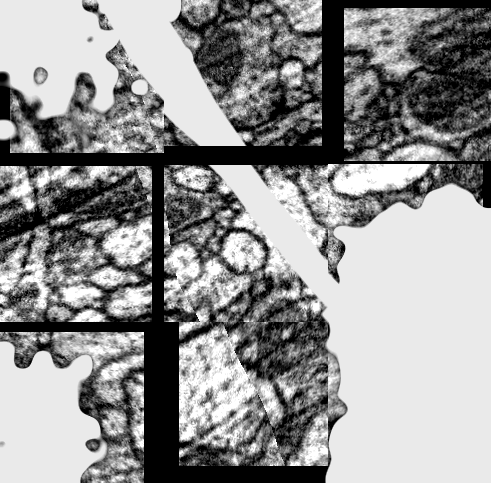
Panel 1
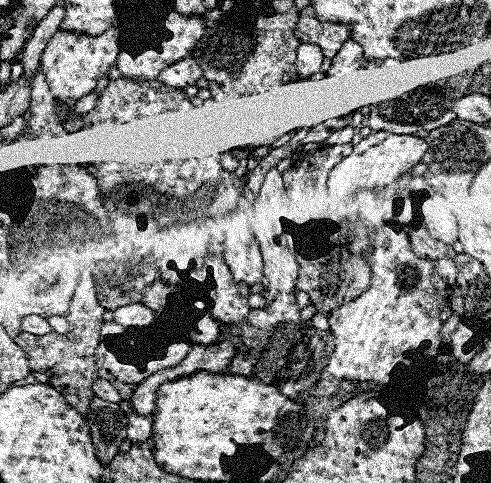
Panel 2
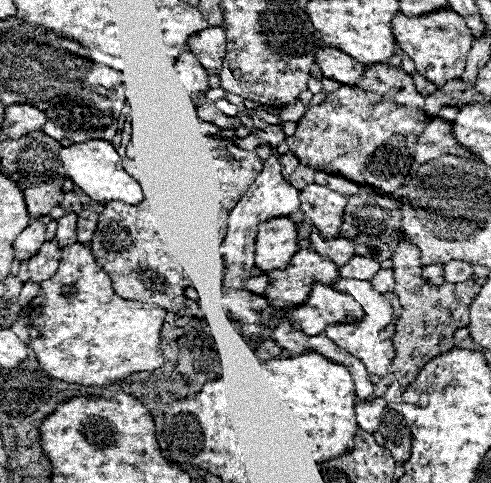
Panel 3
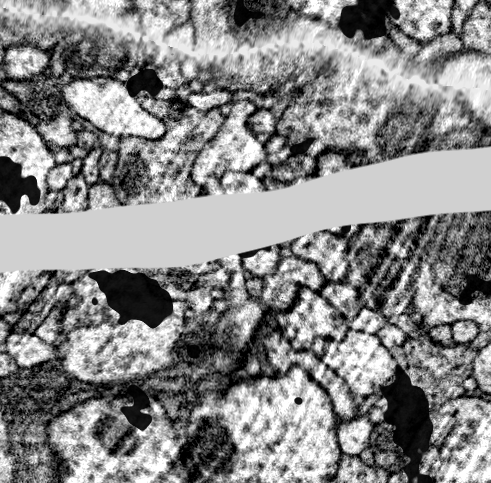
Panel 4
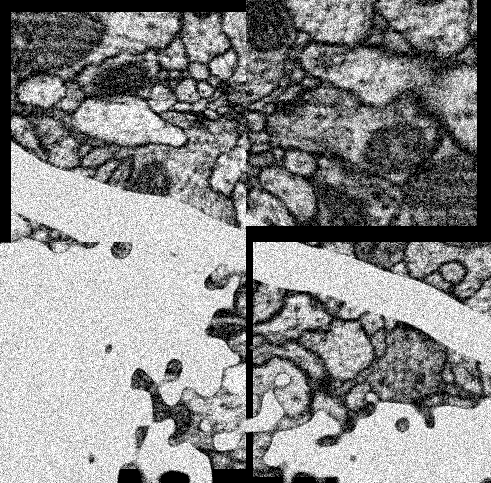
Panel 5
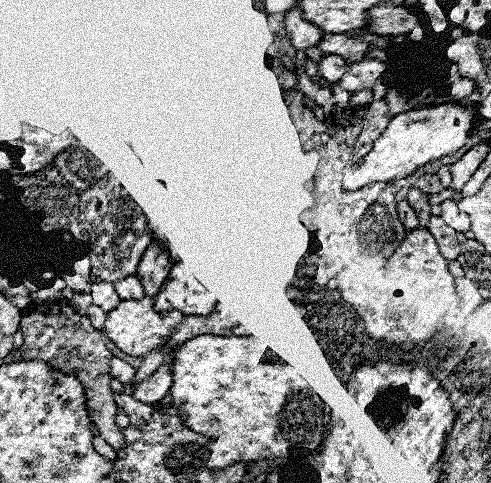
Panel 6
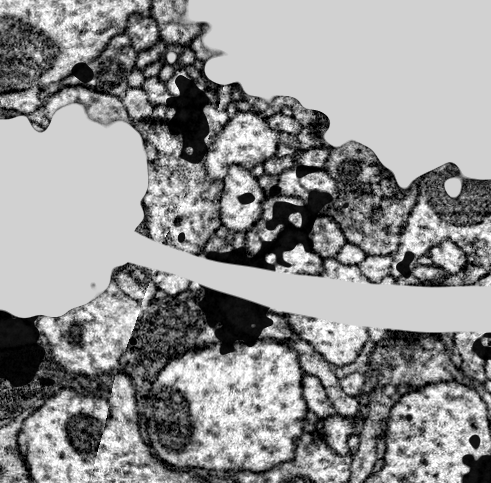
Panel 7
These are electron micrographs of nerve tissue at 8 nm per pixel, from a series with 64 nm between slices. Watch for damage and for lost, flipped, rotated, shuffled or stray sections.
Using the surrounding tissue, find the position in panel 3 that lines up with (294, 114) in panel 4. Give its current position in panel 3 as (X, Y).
(304, 130)

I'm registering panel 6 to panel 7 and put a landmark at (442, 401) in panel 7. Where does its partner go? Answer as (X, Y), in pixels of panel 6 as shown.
(31, 381)

